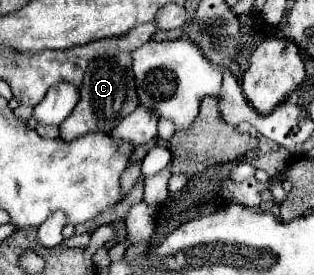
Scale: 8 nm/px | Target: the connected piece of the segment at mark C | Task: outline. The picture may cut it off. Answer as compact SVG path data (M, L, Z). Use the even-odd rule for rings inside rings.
M119 51L119 55L105 55L105 57L95 57L83 77L83 85L79 89L81 99L75 105L73 113L59 125L61 129L61 139L63 141L73 141L77 137L83 137L91 131L103 131L111 133L113 127L135 107L139 105L139 97L135 93L135 75L131 71L131 51Z

